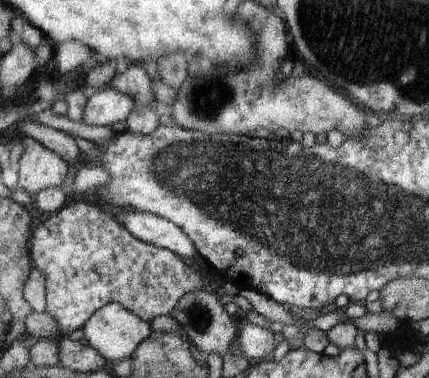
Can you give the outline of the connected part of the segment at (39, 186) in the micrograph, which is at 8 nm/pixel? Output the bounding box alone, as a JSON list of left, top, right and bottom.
[18,136,69,197]

